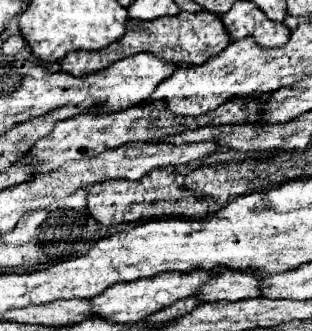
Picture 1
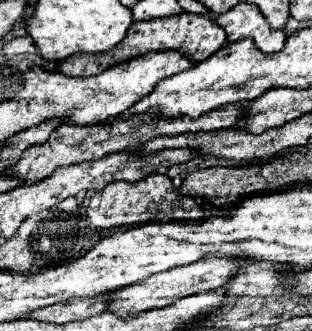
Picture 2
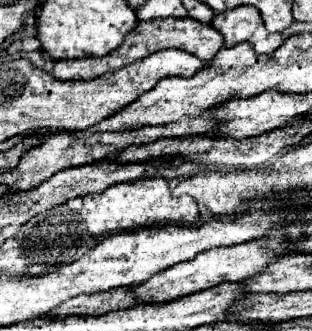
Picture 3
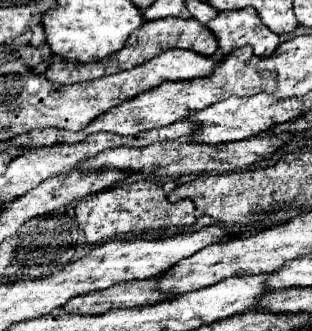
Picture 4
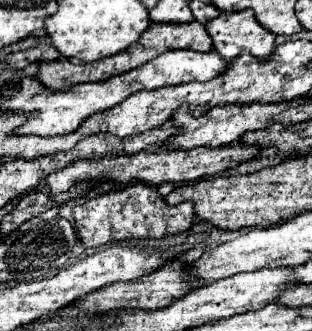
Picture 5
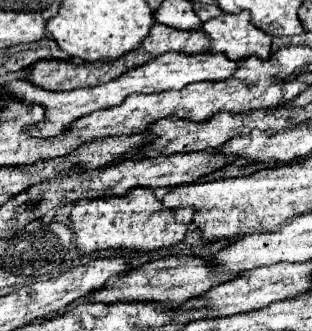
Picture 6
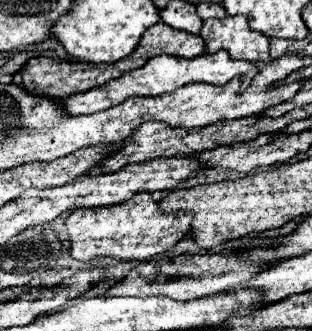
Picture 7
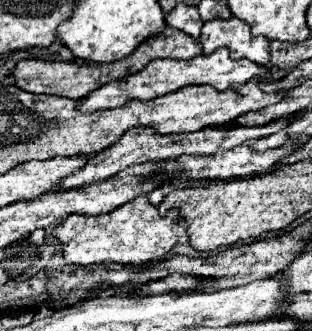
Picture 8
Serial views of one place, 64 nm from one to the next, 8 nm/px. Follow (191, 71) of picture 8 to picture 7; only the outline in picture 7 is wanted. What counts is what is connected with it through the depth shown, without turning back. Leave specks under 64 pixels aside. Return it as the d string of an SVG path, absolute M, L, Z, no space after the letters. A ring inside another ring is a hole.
M218 50L214 54L202 54L202 56L196 56L192 60L186 60L186 58L174 58L174 56L156 56L152 58L150 62L146 62L140 70L132 70L100 88L94 88L86 94L76 94L72 98L66 98L66 100L60 100L68 114L94 114L94 112L100 112L100 110L108 110L112 106L118 106L122 104L126 98L130 96L160 96L160 94L166 94L166 92L174 92L176 88L180 86L186 86L186 84L192 84L192 82L206 82L206 84L214 84L214 86L226 86L232 78L240 78L242 84L250 84L250 80L254 78L256 74L256 66L248 60L232 60L228 52L224 50Z

